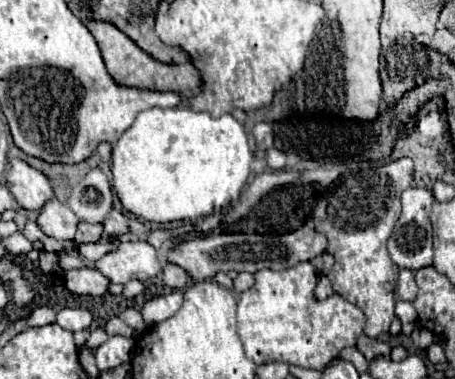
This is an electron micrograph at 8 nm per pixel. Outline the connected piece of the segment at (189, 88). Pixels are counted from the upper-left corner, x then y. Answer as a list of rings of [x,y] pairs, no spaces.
[[[86,21],[84,25],[94,35],[96,43],[98,43],[98,47],[102,51],[104,65],[106,65],[108,73],[112,75],[112,79],[118,85],[122,85],[122,87],[136,87],[136,89],[148,89],[148,91],[174,91],[180,97],[192,97],[192,95],[196,95],[200,91],[200,83],[202,83],[200,81],[200,73],[198,73],[198,69],[194,69],[192,63],[164,65],[160,61],[154,61],[142,49],[138,49],[138,45],[134,45],[134,41],[130,41],[114,25],[102,23],[102,21]]]

